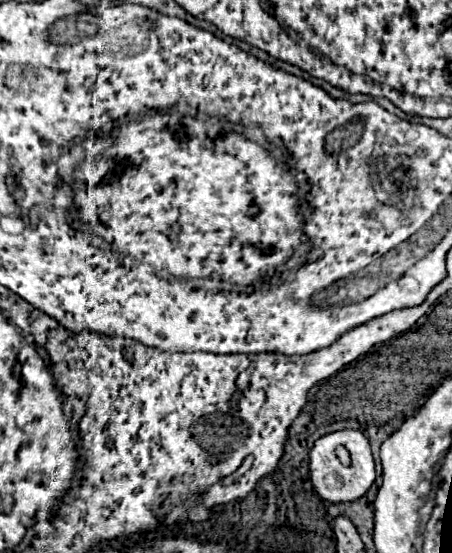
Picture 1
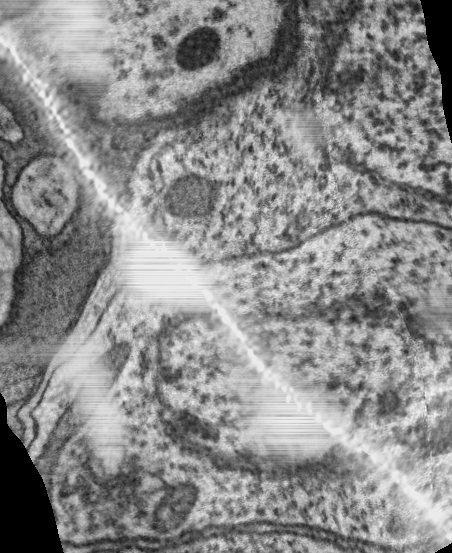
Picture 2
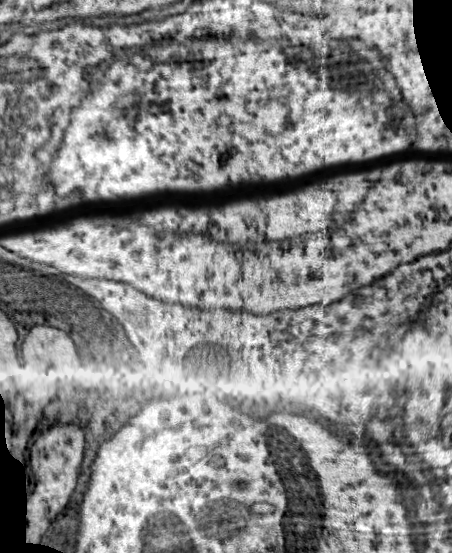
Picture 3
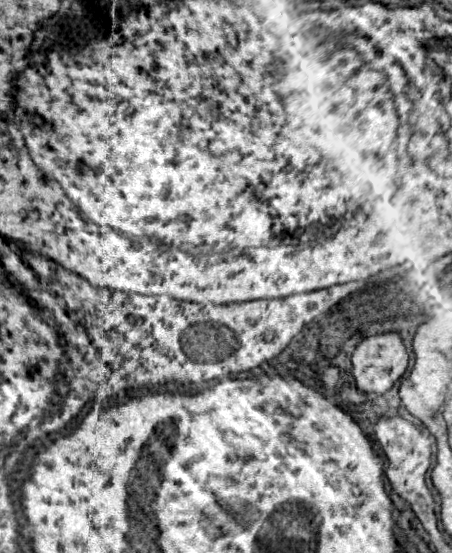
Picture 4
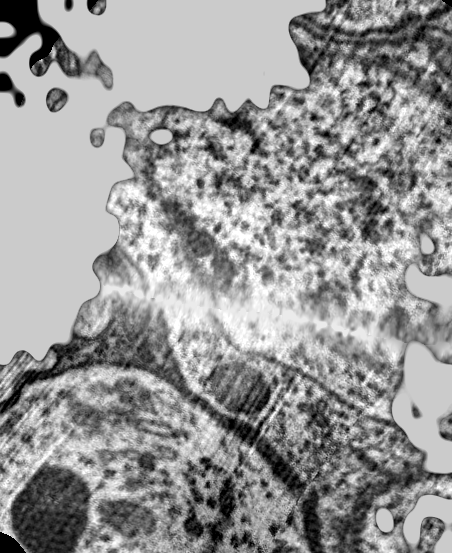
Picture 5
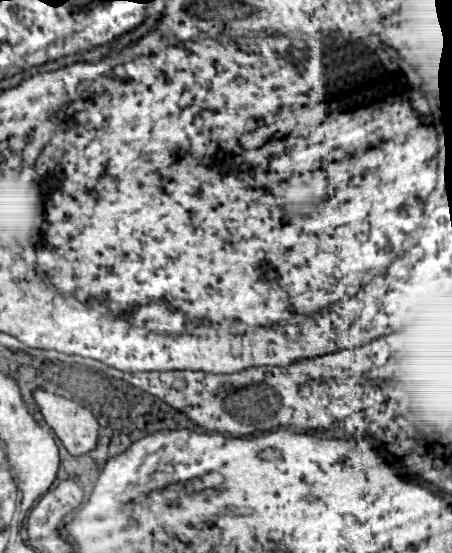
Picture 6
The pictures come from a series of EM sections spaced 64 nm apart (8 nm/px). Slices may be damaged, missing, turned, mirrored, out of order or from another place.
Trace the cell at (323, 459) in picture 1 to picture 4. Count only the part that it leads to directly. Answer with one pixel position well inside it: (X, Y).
(380, 359)

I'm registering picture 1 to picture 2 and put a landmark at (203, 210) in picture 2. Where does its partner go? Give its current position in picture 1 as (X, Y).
(205, 412)

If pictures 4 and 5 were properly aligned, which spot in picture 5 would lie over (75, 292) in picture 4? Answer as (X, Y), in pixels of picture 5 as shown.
(382, 437)

